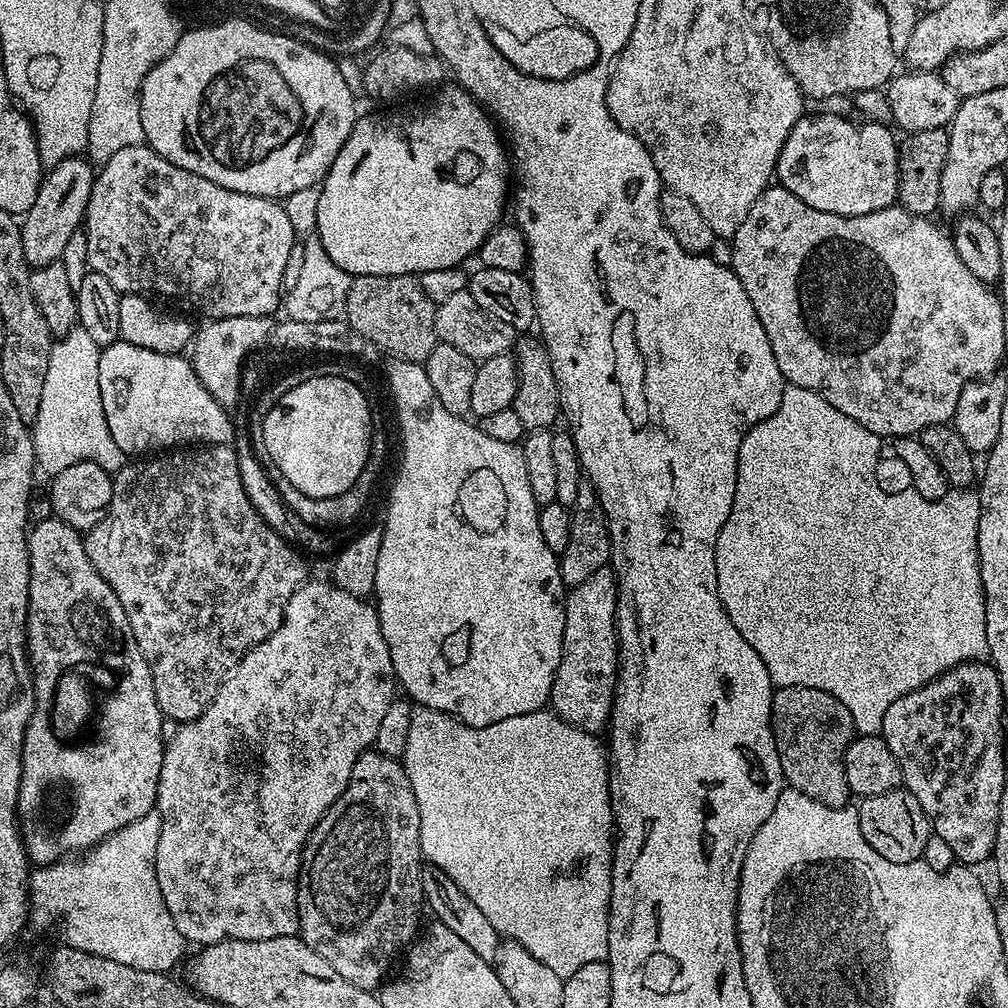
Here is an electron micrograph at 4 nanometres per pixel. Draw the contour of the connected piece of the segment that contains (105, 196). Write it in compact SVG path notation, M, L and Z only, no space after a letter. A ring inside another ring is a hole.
M147 143L138 146L126 146L126 150L118 150L114 158L110 158L95 173L92 182L92 193L88 203L88 211L84 214L82 230L86 234L86 258L88 267L93 272L102 274L110 286L121 294L151 294L156 296L173 296L176 300L185 300L193 304L208 320L222 318L238 318L239 316L272 316L275 308L282 304L283 275L286 269L286 258L290 248L298 240L298 234L292 229L292 220L283 208L283 203L267 196L251 196L238 194L234 190L226 190L198 174L190 174L190 170L182 170L182 166L174 166L174 162L166 162Z

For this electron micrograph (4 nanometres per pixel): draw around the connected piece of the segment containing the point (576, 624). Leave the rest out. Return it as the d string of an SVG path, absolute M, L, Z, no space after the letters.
M611 567L594 570L586 582L567 593L564 601L564 633L562 634L562 658L554 678L550 697L551 711L561 716L568 724L583 732L600 734L607 729L612 719L612 699L616 697L618 675L618 641L616 638L616 577Z

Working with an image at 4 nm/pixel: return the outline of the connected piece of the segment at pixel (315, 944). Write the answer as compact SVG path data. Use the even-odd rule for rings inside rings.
M375 750L363 752L358 762L354 762L346 790L326 810L304 844L300 880L296 883L300 939L322 954L346 982L359 988L379 989L389 975L392 959L400 951L401 955L421 931L420 911L426 908L421 867L418 802L403 763L395 756L383 756Z

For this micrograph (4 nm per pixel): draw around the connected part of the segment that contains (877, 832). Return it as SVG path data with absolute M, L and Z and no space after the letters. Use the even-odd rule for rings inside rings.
M906 790L865 796L859 801L862 838L890 862L909 864L921 859L926 850L926 842L934 835L928 815L918 806L918 798Z

